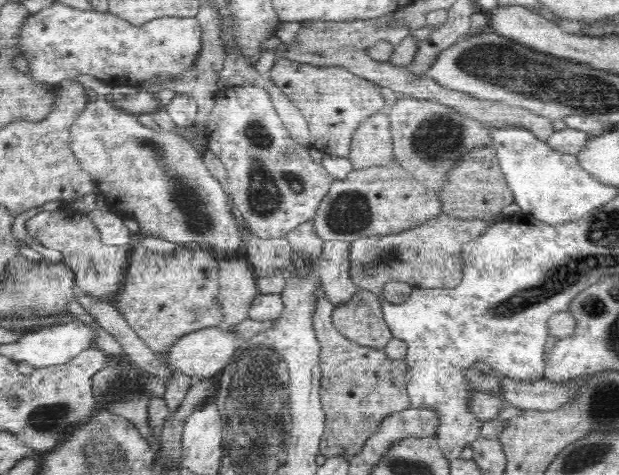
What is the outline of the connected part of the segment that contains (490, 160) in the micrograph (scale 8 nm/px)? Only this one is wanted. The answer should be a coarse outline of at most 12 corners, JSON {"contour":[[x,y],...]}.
{"contour":[[476,147],[436,191],[442,212],[492,223],[515,201],[495,149]]}

